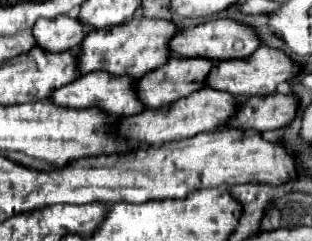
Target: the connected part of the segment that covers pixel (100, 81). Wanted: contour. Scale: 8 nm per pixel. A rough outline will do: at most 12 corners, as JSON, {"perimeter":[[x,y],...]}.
{"perimeter":[[86,74],[48,100],[112,116],[142,112],[134,78]]}

